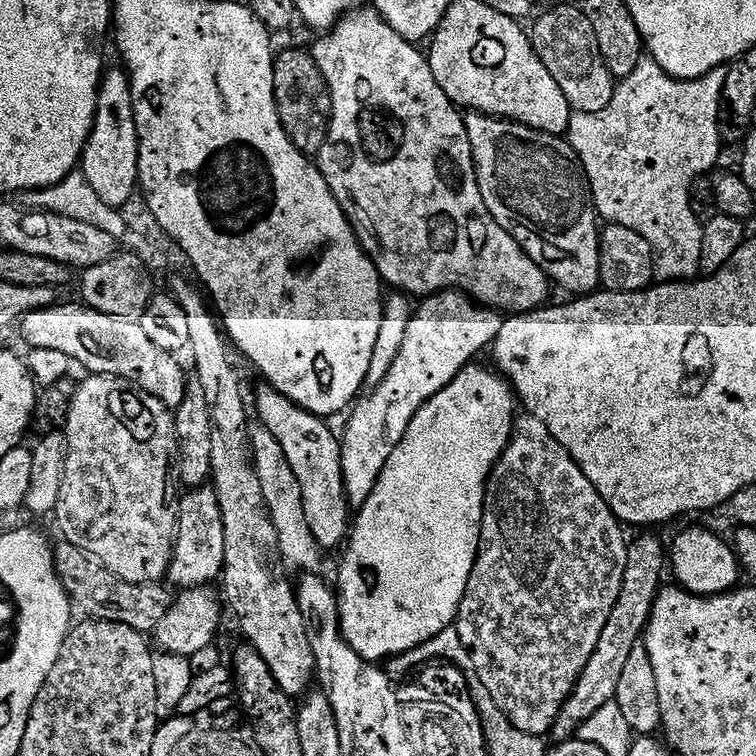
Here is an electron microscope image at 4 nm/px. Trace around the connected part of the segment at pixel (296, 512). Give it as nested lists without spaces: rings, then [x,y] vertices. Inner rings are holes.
[[[253,425],[249,429],[249,443],[253,464],[262,482],[263,498],[269,511],[274,513],[275,530],[279,534],[278,548],[283,559],[288,561],[300,558],[303,571],[315,571],[320,560],[318,556],[320,550],[312,543],[312,534],[309,532],[309,522],[306,520],[305,506],[302,503],[302,486],[299,485],[294,470],[290,468],[281,446],[275,442],[274,436],[265,427]]]

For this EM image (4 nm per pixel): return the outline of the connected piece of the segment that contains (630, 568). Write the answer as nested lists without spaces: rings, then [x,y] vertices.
[[[640,536],[636,541],[633,539],[629,543],[626,554],[626,574],[622,574],[622,590],[618,594],[618,602],[614,602],[614,610],[610,610],[610,618],[606,618],[606,626],[602,626],[602,634],[598,638],[598,646],[594,646],[594,654],[590,654],[590,662],[586,662],[571,696],[552,724],[550,736],[551,739],[554,738],[553,741],[563,742],[573,739],[579,733],[582,722],[590,718],[590,714],[595,714],[598,710],[602,710],[602,706],[615,701],[618,694],[618,681],[622,679],[623,670],[630,659],[630,654],[634,651],[634,646],[641,643],[647,629],[652,607],[662,587],[660,579],[663,578],[664,572],[666,576],[666,544],[663,544],[658,537]]]

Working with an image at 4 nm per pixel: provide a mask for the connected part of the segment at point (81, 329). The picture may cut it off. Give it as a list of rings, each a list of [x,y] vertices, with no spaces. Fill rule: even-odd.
[[[80,302],[62,304],[40,308],[21,317],[18,329],[29,349],[62,352],[78,366],[84,366],[87,373],[130,381],[170,409],[175,410],[182,404],[187,392],[188,375],[177,361],[177,355],[159,348],[146,335],[137,319],[104,314]]]

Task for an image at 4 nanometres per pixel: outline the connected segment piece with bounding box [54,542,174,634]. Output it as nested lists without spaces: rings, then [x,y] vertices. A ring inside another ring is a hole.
[[[60,542],[54,553],[56,562],[56,574],[59,583],[64,583],[63,591],[72,600],[73,605],[77,609],[79,607],[85,613],[85,617],[94,620],[105,620],[106,622],[118,622],[130,626],[134,630],[145,634],[155,633],[159,622],[164,619],[167,611],[170,610],[174,603],[173,593],[168,593],[163,583],[154,584],[135,584],[134,582],[126,582],[122,578],[118,578],[115,574],[104,565],[100,560],[96,560],[86,550],[82,550],[78,546],[67,542]]]

